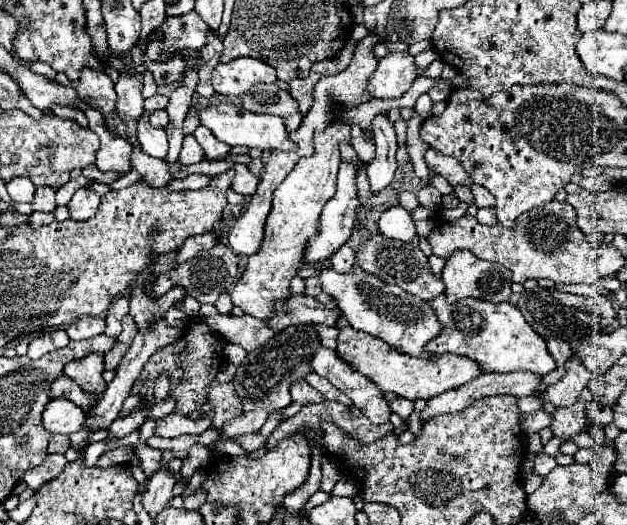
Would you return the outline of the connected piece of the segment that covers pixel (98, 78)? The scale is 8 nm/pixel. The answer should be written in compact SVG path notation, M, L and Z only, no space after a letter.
M83 68L81 76L79 76L77 94L79 94L79 98L95 98L95 106L101 108L103 114L115 112L115 106L117 106L115 84L101 70Z

